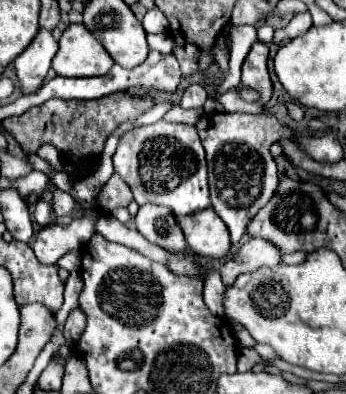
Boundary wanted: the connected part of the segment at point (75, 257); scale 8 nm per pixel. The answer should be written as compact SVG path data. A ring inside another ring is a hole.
M70 251L64 257L58 259L58 267L66 269L66 271L78 271L80 269L80 253L78 251Z

